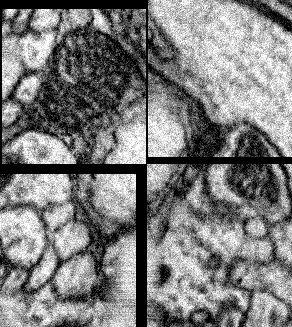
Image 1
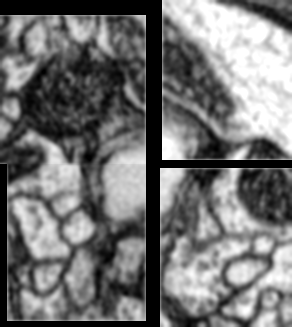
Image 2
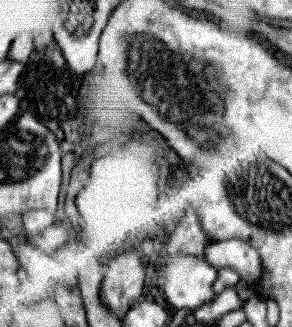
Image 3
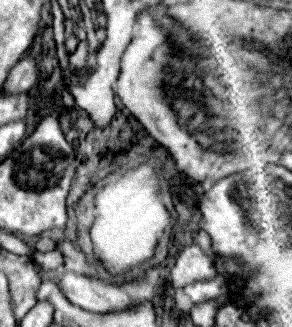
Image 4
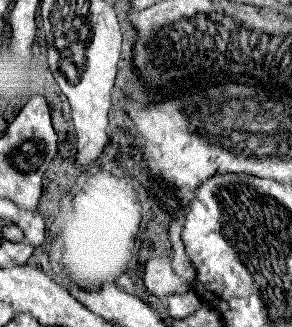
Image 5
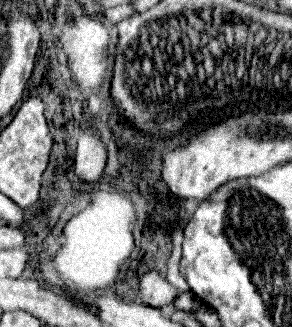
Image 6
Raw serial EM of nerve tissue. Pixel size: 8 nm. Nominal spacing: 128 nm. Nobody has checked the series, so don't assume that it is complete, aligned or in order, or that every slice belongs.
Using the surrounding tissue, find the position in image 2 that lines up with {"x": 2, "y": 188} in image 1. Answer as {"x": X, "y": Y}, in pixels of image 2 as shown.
{"x": 19, "y": 172}

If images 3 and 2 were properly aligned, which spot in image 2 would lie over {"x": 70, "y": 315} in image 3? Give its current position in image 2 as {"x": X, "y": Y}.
{"x": 72, "y": 312}

